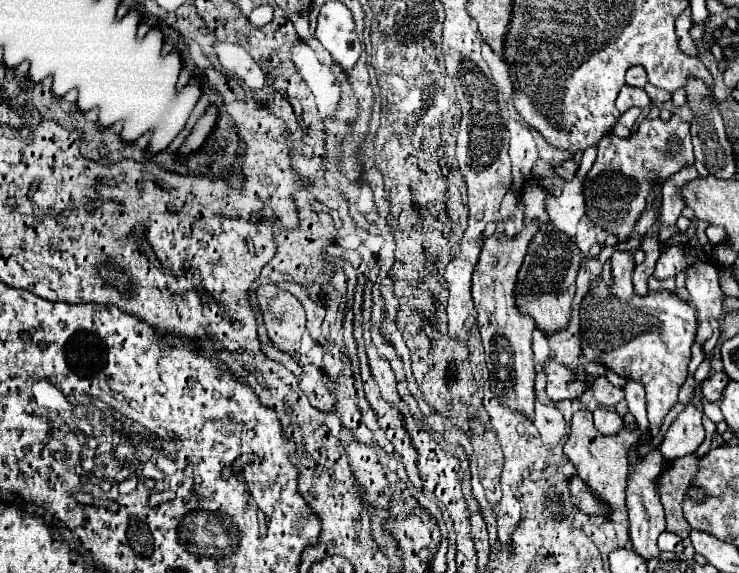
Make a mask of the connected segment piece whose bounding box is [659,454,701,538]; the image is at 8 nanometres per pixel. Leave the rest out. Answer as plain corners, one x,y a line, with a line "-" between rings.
697,454
677,458
659,476
659,484
661,484
659,496
665,508
667,532
673,532
681,538
687,538
691,532
691,526
683,516
683,498
691,480
699,470
699,460
701,458

